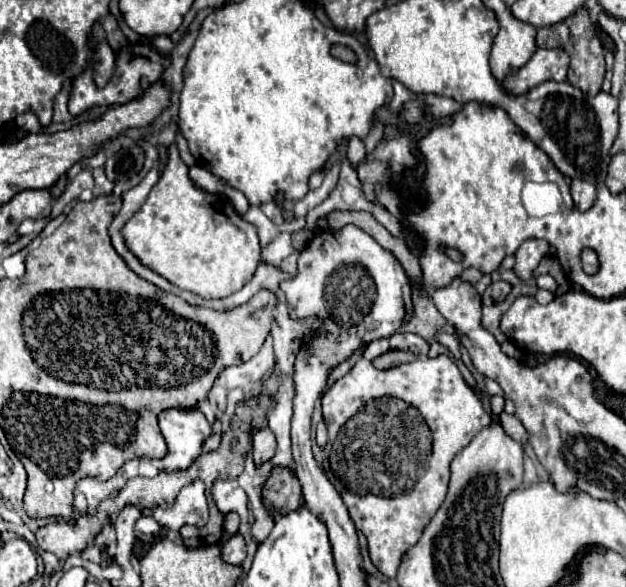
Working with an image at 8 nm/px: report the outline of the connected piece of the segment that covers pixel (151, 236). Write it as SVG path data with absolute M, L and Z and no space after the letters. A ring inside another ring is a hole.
M176 144L168 146L167 164L144 206L124 224L128 250L174 286L208 300L238 292L256 272L262 256L256 226L246 222L226 196L206 194L189 177Z

